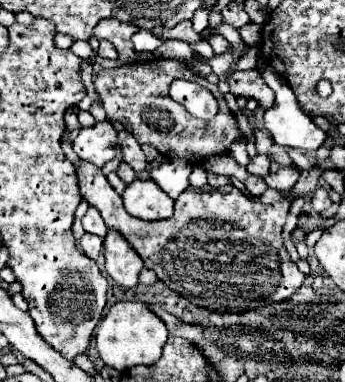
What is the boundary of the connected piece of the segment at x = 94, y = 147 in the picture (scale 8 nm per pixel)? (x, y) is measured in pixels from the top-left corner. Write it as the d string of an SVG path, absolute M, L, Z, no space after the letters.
M96 123L94 127L84 127L80 131L80 135L72 141L72 149L80 159L90 161L102 169L116 157L114 141L116 129L110 123Z

